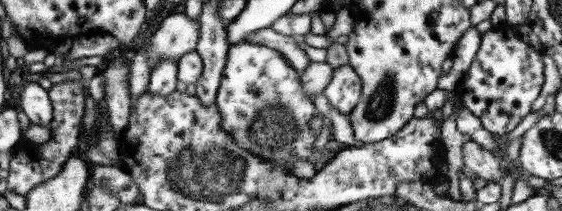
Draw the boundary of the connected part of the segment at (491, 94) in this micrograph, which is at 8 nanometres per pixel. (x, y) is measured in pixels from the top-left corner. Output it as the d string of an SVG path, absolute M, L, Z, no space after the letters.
M506 20L484 31L474 61L457 87L459 102L479 118L484 130L493 135L510 132L529 113L530 104L545 81L541 49L532 46L519 32Z

